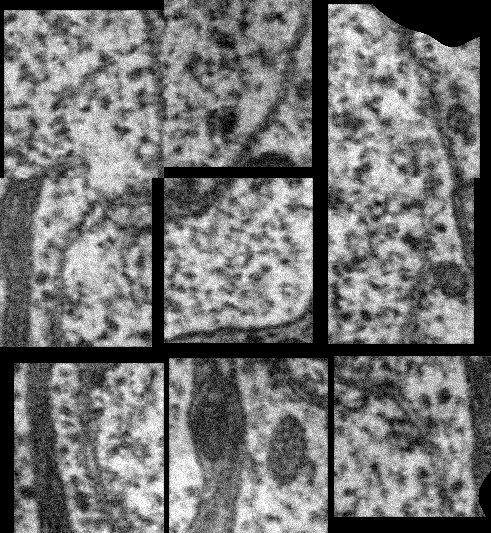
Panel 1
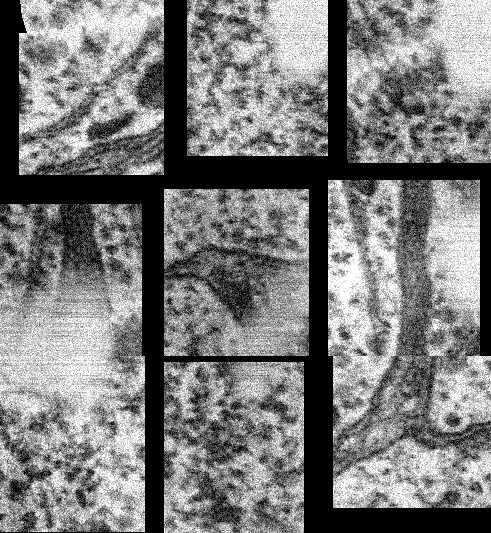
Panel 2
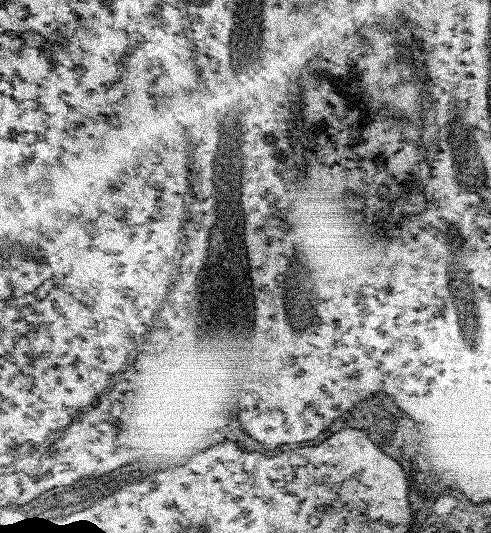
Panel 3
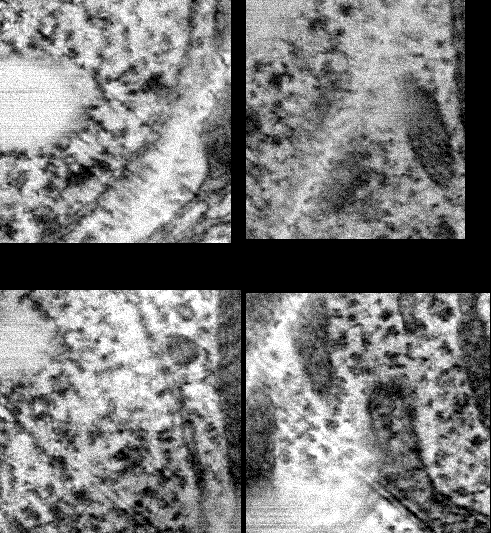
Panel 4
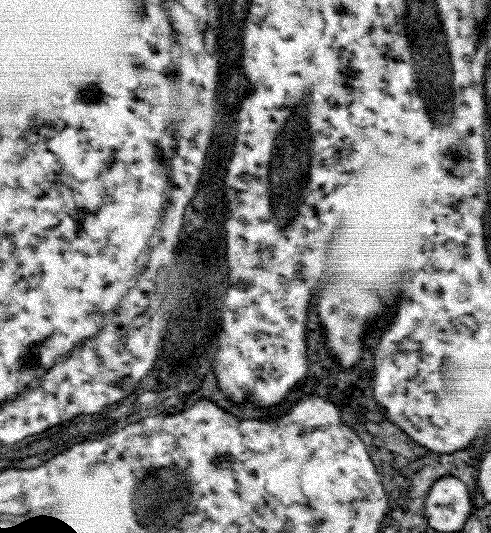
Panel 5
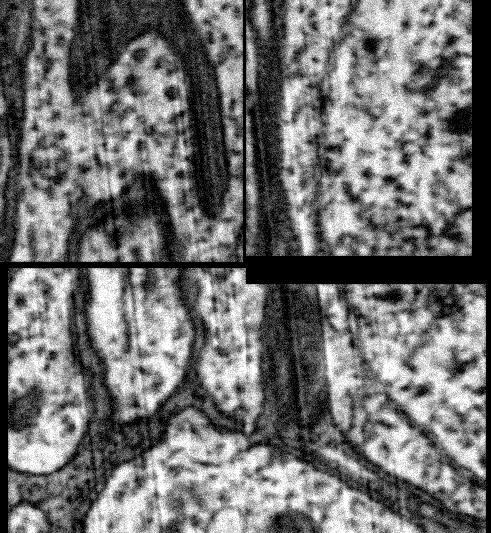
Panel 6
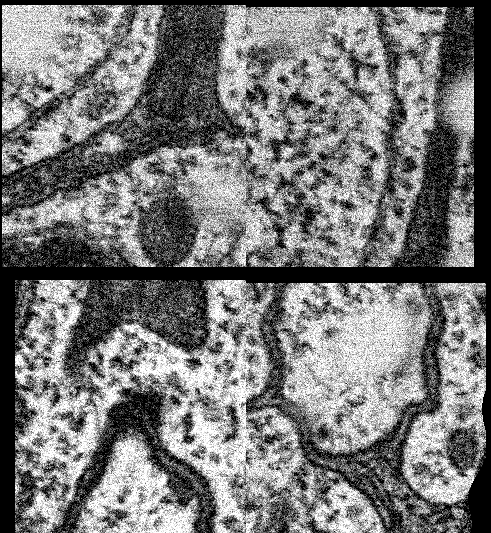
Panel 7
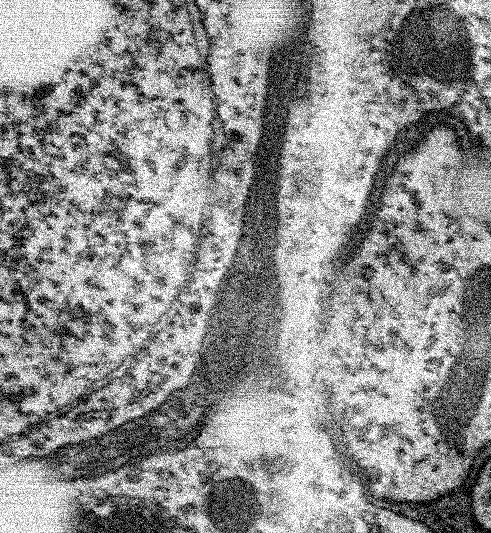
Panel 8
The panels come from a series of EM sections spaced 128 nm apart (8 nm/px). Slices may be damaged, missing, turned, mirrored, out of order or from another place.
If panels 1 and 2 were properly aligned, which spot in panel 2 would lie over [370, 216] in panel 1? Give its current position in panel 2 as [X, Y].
[308, 101]

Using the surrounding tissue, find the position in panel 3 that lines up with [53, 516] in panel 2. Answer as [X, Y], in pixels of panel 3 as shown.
[50, 152]

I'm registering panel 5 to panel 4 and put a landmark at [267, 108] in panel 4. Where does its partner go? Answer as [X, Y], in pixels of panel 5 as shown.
[274, 77]

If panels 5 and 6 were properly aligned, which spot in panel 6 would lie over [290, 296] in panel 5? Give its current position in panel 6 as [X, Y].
[208, 329]

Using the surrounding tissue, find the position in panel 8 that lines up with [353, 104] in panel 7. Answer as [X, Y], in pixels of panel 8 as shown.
[180, 121]

